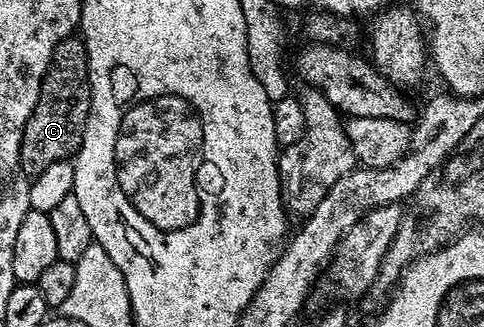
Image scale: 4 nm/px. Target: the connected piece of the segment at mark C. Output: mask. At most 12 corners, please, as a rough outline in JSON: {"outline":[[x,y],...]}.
{"outline":[[82,37],[53,48],[23,129],[29,176],[78,154],[90,111]]}

